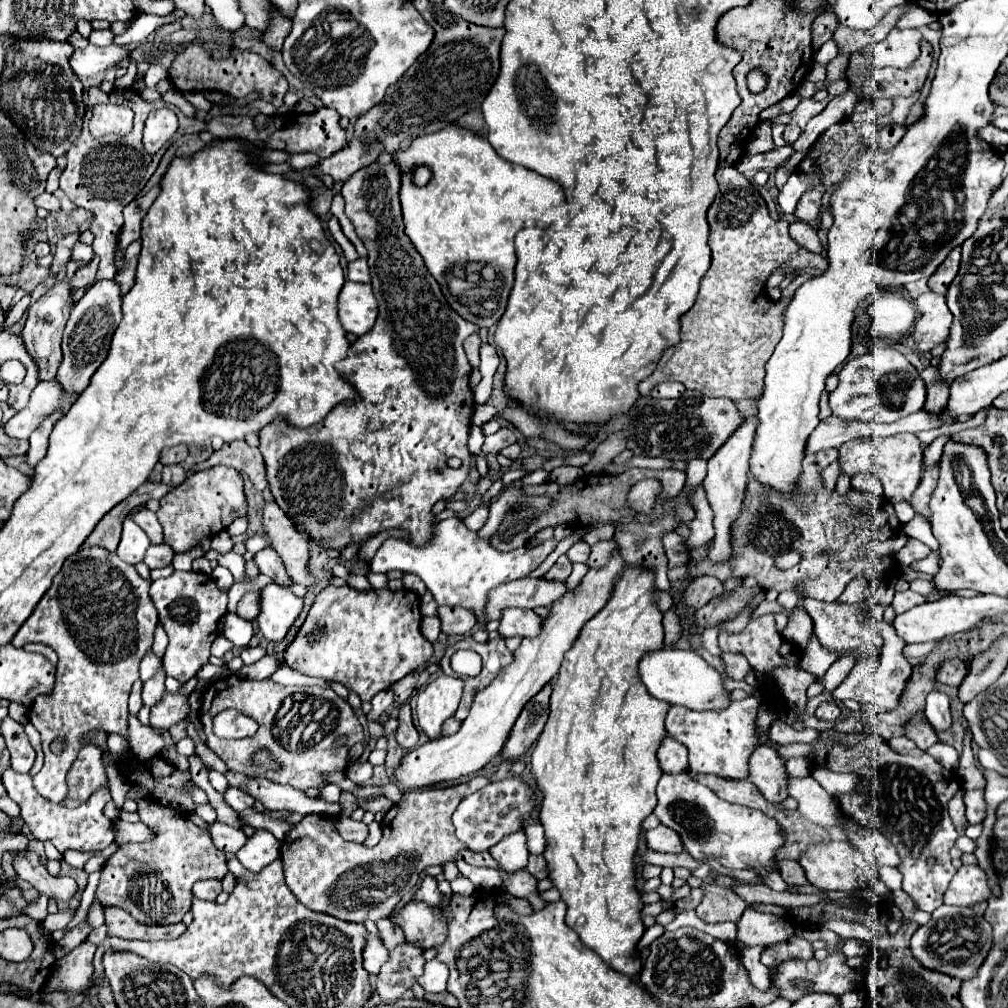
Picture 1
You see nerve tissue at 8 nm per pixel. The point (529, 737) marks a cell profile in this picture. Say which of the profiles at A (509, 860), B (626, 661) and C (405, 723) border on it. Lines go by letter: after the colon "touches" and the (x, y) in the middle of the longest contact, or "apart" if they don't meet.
A: apart
B: touches (548, 715)
C: apart

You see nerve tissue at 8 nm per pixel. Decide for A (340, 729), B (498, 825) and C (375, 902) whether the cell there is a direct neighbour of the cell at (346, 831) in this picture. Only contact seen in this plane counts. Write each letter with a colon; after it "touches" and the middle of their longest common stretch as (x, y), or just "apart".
A: apart
B: apart
C: touches (342, 836)

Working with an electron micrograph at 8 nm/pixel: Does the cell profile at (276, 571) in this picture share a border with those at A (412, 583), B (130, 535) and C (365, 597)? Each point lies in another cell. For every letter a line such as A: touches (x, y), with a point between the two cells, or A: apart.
A: apart
B: apart
C: apart

